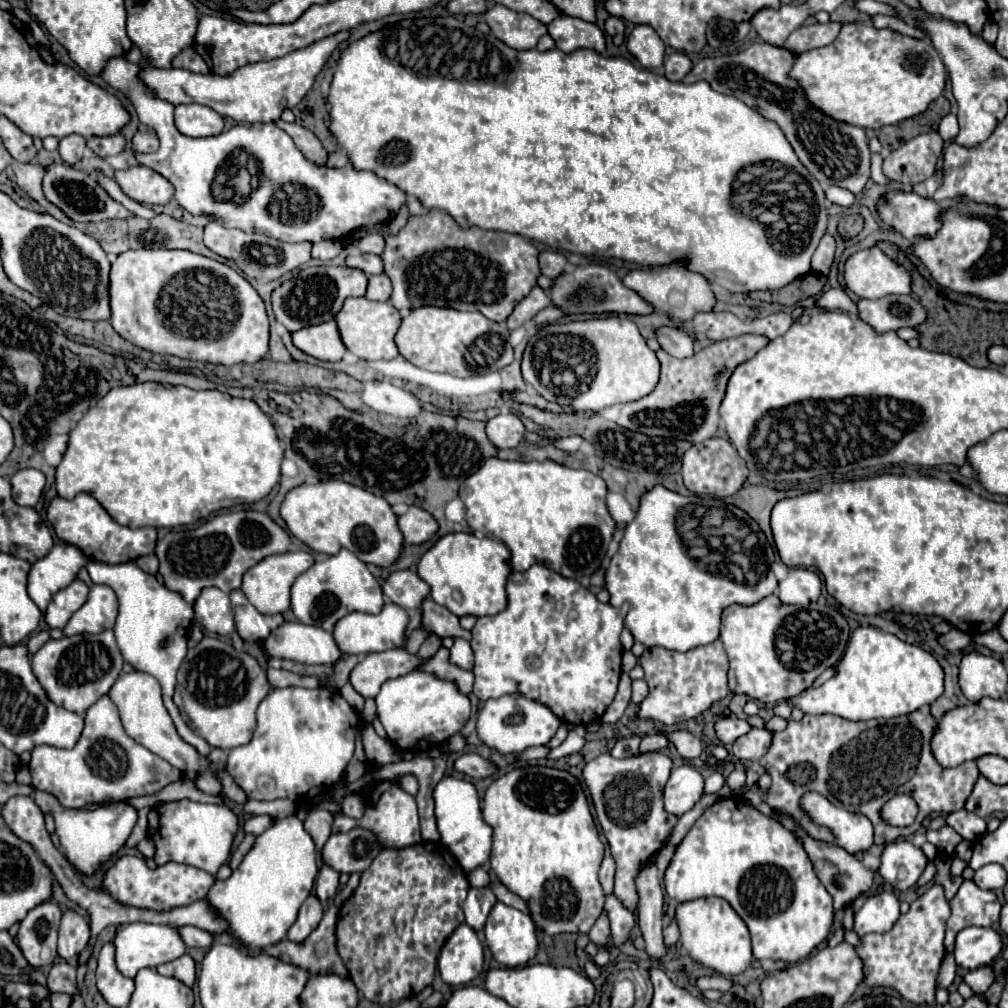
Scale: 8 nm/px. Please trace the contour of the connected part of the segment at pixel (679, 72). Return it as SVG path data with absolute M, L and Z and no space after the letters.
M672 52L664 62L668 80L682 80L690 72L690 68L692 68L692 62L684 52Z

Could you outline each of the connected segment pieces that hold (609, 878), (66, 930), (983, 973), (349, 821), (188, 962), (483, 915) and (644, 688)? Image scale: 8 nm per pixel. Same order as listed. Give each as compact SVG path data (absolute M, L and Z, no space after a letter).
M606 856L600 868L600 884L604 888L604 894L610 894L614 888L614 874L616 874L616 862L612 856Z
M74 910L64 912L60 922L60 936L58 936L58 954L64 960L78 956L88 944L88 938L90 938L88 918L80 916Z
M984 966L984 968L976 968L976 970L970 970L964 974L964 980L966 984L976 992L976 994L984 994L992 982L994 982L994 970L990 966Z
M338 814L334 818L334 826L332 826L332 832L348 832L350 828L354 828L354 818L348 818L344 814Z
M184 954L180 956L178 960L174 962L168 962L168 964L160 964L156 968L162 976L172 976L172 978L178 978L180 982L184 982L188 988L194 986L194 980L196 980L196 970L194 970L194 960L192 956Z
M490 886L470 888L468 890L468 898L464 902L466 924L472 926L474 930L482 930L494 904L496 904L496 896L494 896L494 892L492 892Z
M634 680L632 682L632 702L640 704L648 696L648 684L644 680Z

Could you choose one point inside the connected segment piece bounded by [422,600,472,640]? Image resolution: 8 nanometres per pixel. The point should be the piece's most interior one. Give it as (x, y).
(439, 620)

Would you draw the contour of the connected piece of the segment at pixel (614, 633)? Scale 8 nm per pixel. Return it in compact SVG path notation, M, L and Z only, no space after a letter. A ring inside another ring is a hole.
M534 564L526 572L512 572L506 584L508 608L496 616L476 620L472 628L474 650L474 694L480 700L500 698L504 694L522 692L524 696L548 706L566 724L592 724L602 718L606 708L616 696L620 678L622 644L620 632L624 628L624 608L598 602L598 598L582 588L578 582L568 580L544 564Z

